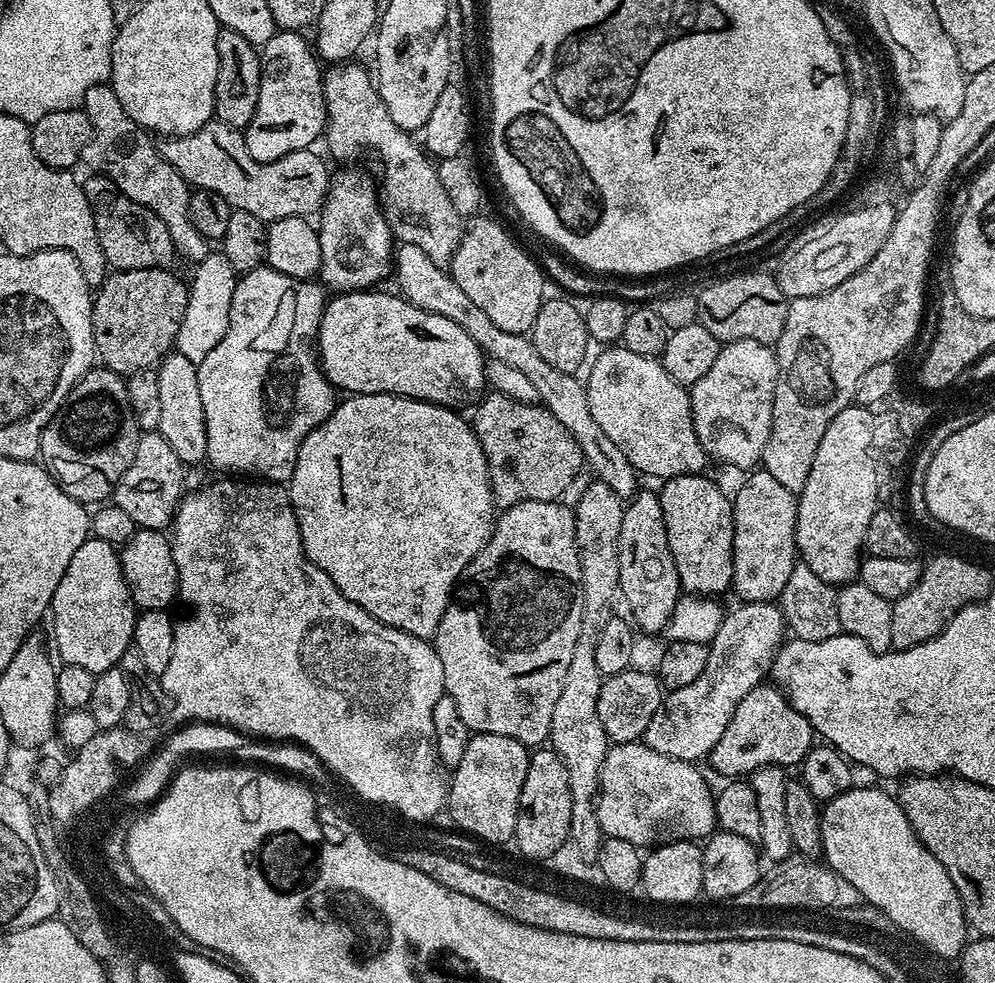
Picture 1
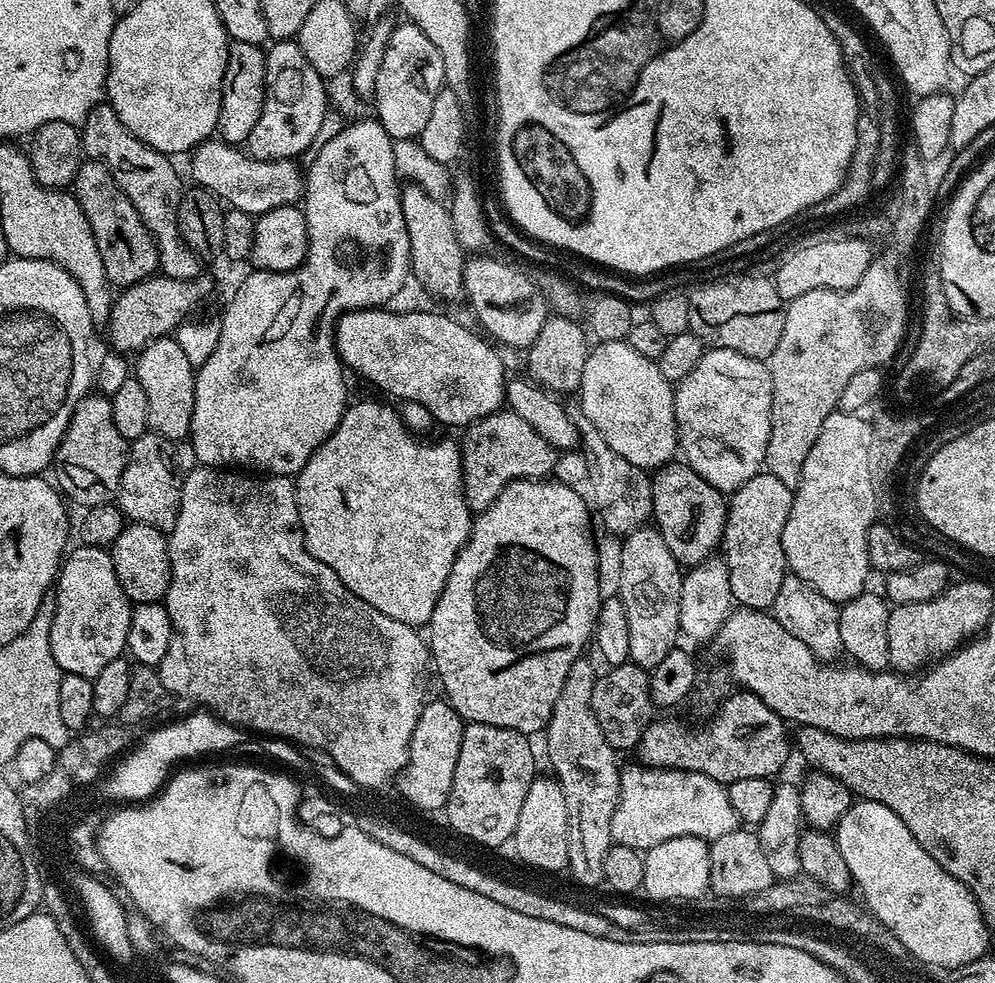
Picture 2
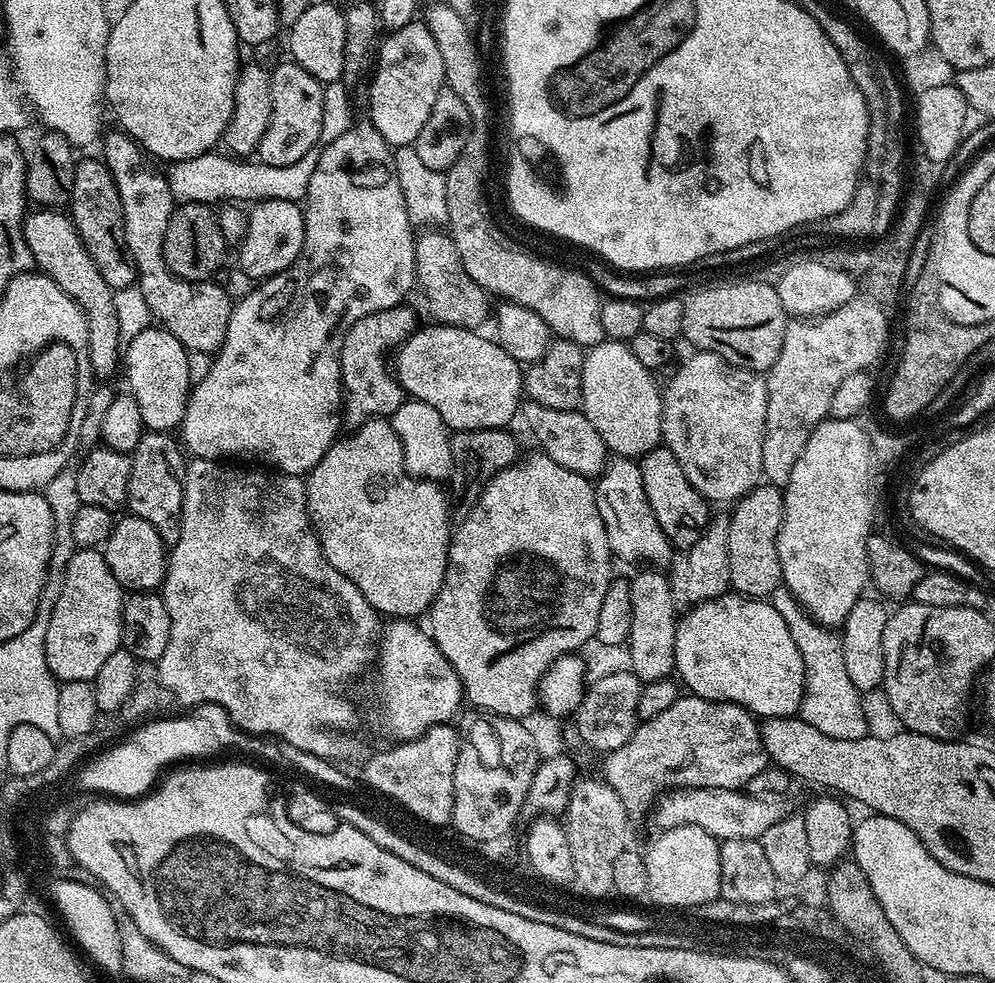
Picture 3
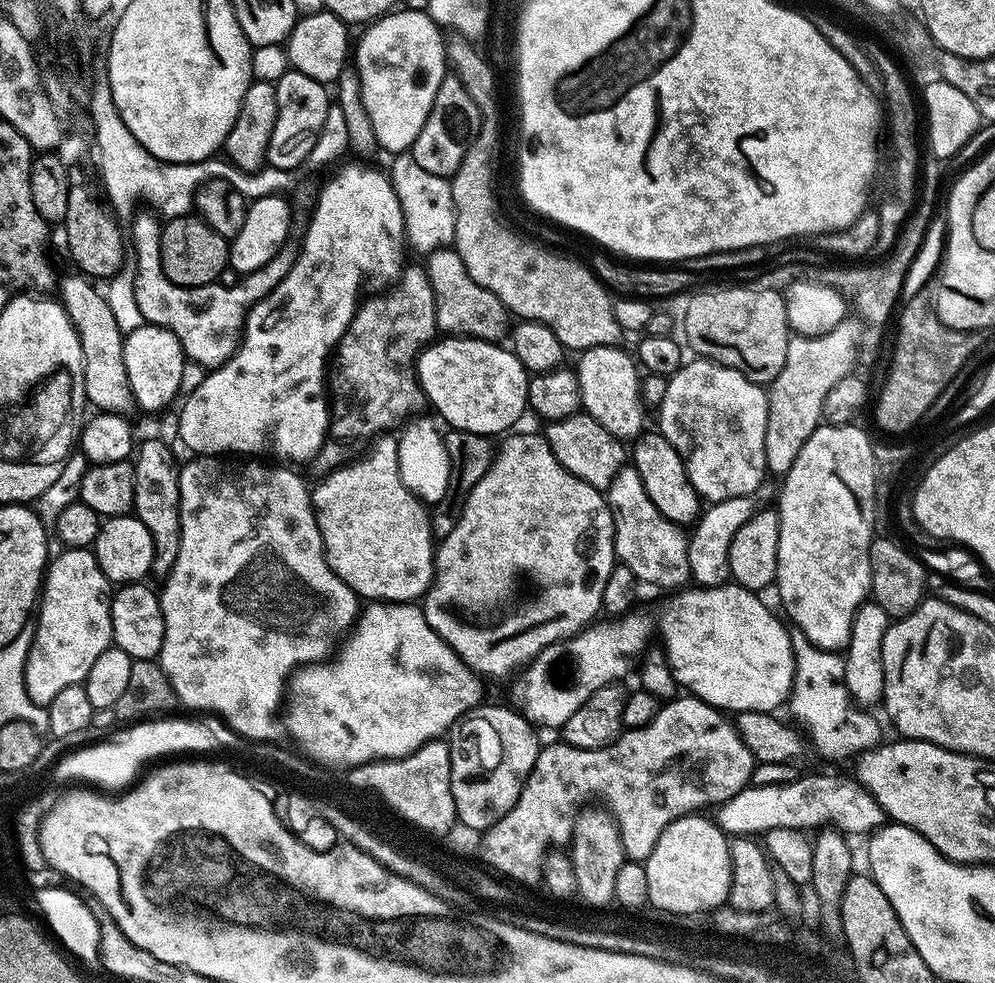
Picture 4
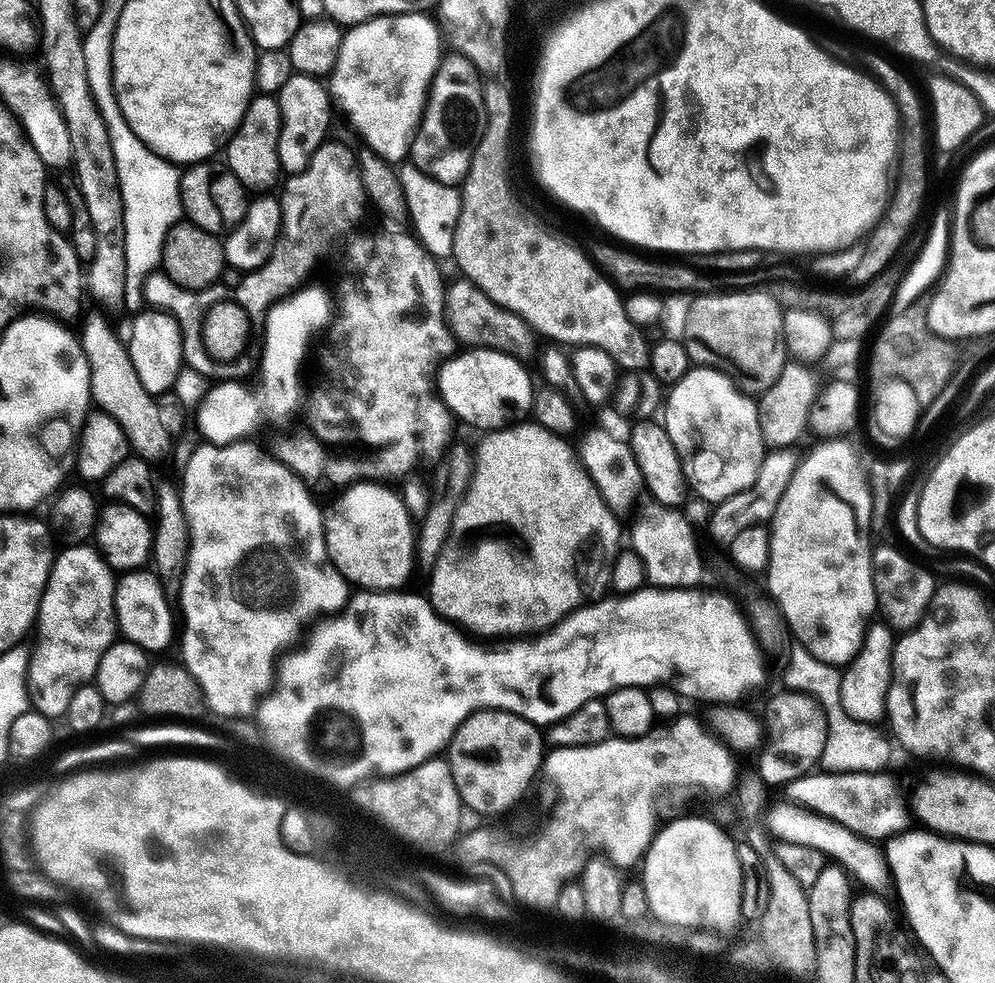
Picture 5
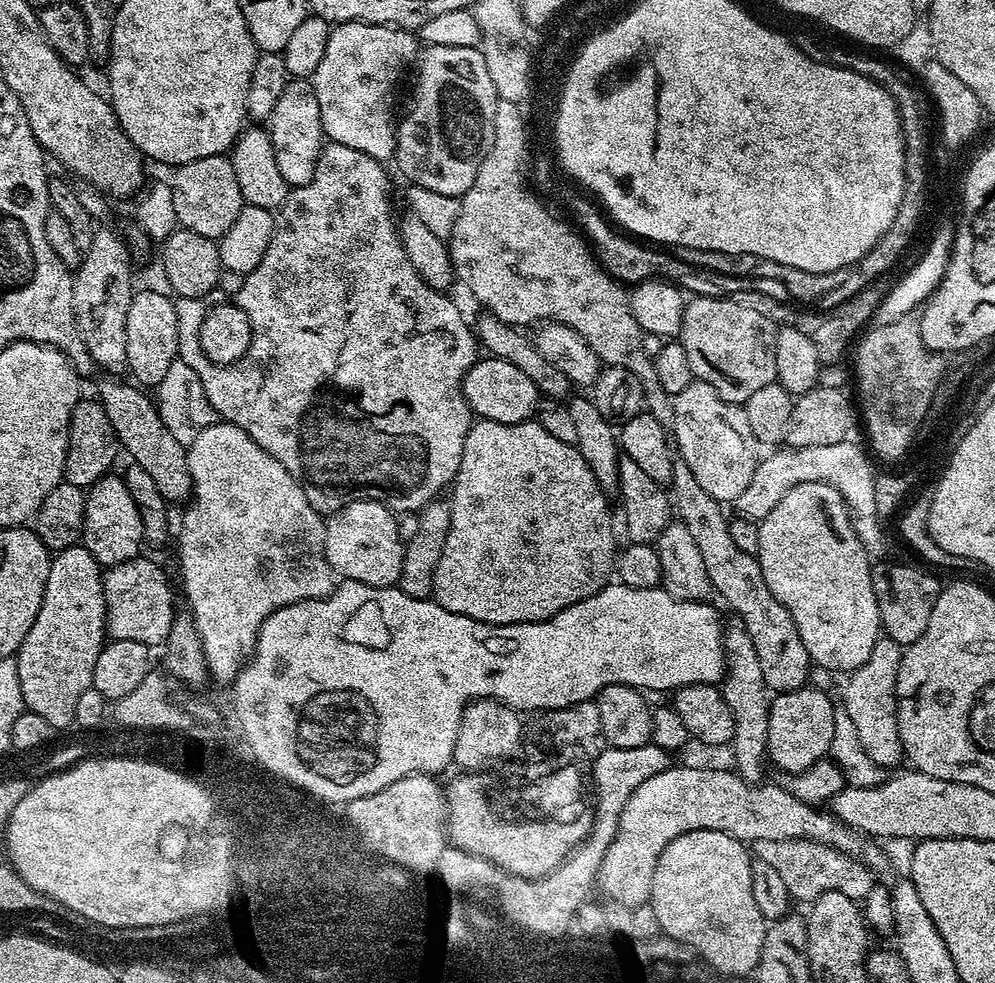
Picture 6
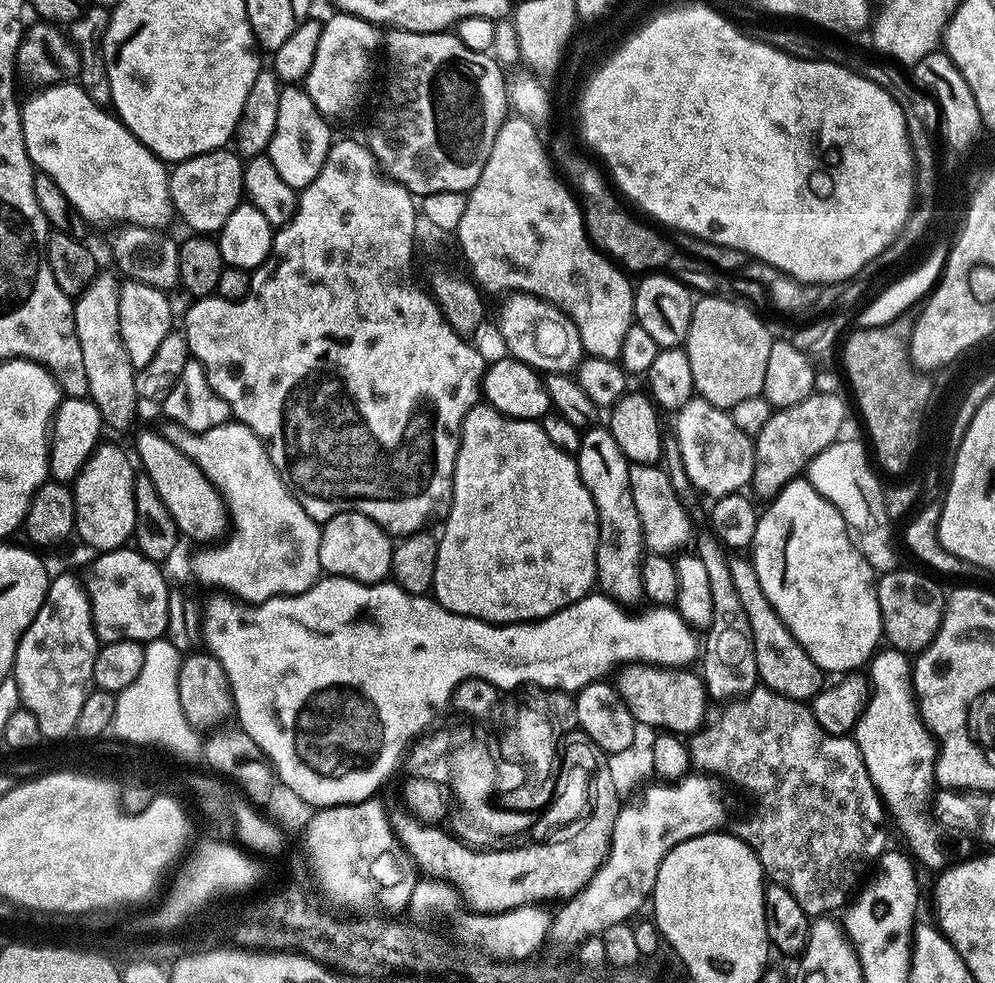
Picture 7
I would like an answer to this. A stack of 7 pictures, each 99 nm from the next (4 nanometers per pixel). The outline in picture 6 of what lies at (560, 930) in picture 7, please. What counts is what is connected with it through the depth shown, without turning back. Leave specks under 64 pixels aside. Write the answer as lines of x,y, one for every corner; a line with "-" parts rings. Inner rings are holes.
669,766
661,772
646,778
640,786
630,794
626,806
620,815
620,829
610,842
606,854
600,863
600,871
596,873
598,888
608,895
609,901
616,901
630,909
640,904
649,903
652,895
652,879
658,858
674,838
687,832
697,830
714,830
733,836
741,842
758,840
817,840
819,844
829,844
849,854
855,853
860,844
848,836
849,831
839,819
827,811
817,810
811,804
792,795
787,787
779,788
776,784
748,784
735,771
727,772
724,768
675,768

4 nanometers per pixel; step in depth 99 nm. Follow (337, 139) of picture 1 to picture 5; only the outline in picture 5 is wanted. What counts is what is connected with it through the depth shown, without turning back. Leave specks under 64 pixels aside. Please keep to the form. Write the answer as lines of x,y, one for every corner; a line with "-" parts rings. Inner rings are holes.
456,278
453,284
451,281
447,285
444,310
448,318
448,328
461,345
468,348
493,348
495,352
515,356
521,362
528,362
532,355
537,355
538,336
532,331
532,327
518,314
486,298
486,294
482,294
482,290
478,290
468,280

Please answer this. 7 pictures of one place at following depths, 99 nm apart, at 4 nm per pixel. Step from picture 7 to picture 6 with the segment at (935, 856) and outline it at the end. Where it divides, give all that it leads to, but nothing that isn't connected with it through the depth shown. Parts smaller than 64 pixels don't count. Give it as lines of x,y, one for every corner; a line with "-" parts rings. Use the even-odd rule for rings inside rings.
881,638
874,650
870,650
870,658
862,662
847,677
848,685
844,688
842,706
846,714
850,714
850,722
854,722
854,730
858,730
858,738
866,754
874,758
886,770
892,770
904,756
904,746
898,734
898,718
896,717
896,683
898,682
898,666
902,646
898,642

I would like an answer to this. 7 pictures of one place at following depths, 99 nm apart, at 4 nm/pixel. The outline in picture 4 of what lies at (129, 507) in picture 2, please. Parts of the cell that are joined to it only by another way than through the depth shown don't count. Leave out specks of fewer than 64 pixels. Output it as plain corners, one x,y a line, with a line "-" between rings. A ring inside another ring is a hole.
160,440
139,441
134,452
136,502
134,514
154,538
151,575
167,578
180,550
180,468
176,456

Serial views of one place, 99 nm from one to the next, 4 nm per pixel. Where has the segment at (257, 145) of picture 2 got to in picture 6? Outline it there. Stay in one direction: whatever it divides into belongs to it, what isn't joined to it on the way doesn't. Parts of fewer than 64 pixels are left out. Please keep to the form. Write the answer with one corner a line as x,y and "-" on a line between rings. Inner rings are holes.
289,79
274,105
272,116
266,121
266,127
270,142
274,142
274,159
278,162
282,178
286,178
292,188
306,186
306,182
314,178
320,151
326,143
322,114
318,114
318,98
307,79

